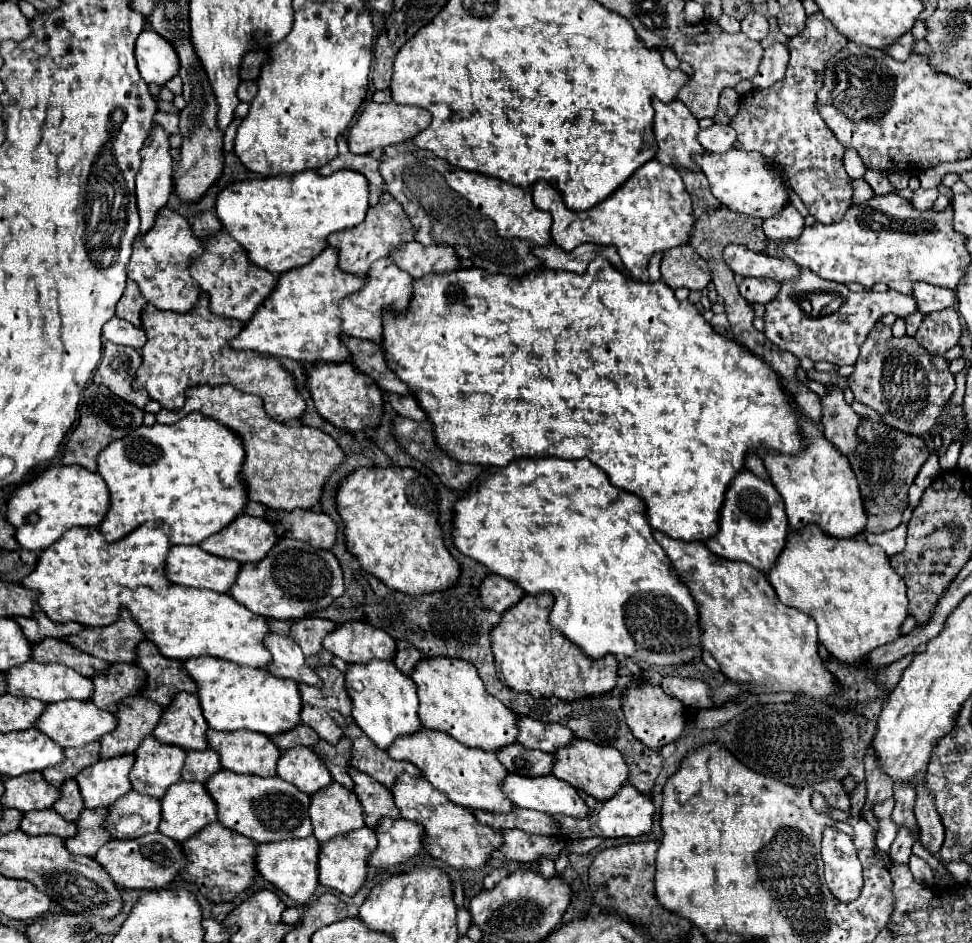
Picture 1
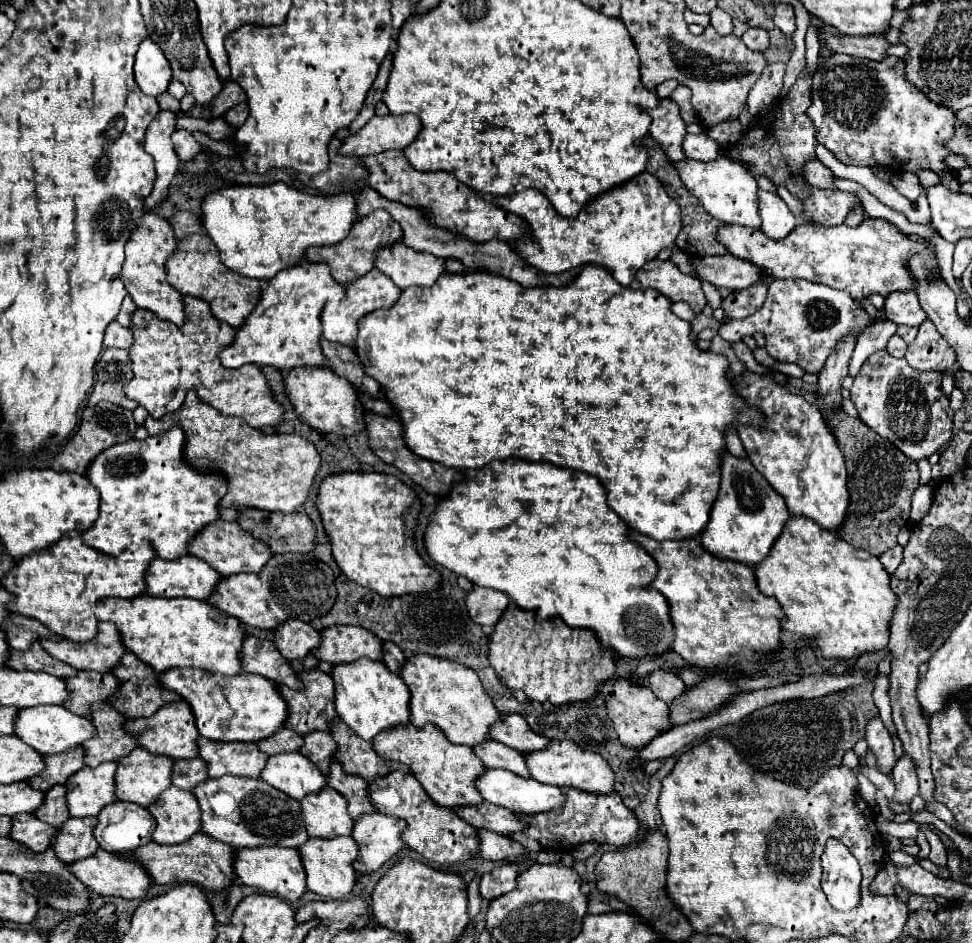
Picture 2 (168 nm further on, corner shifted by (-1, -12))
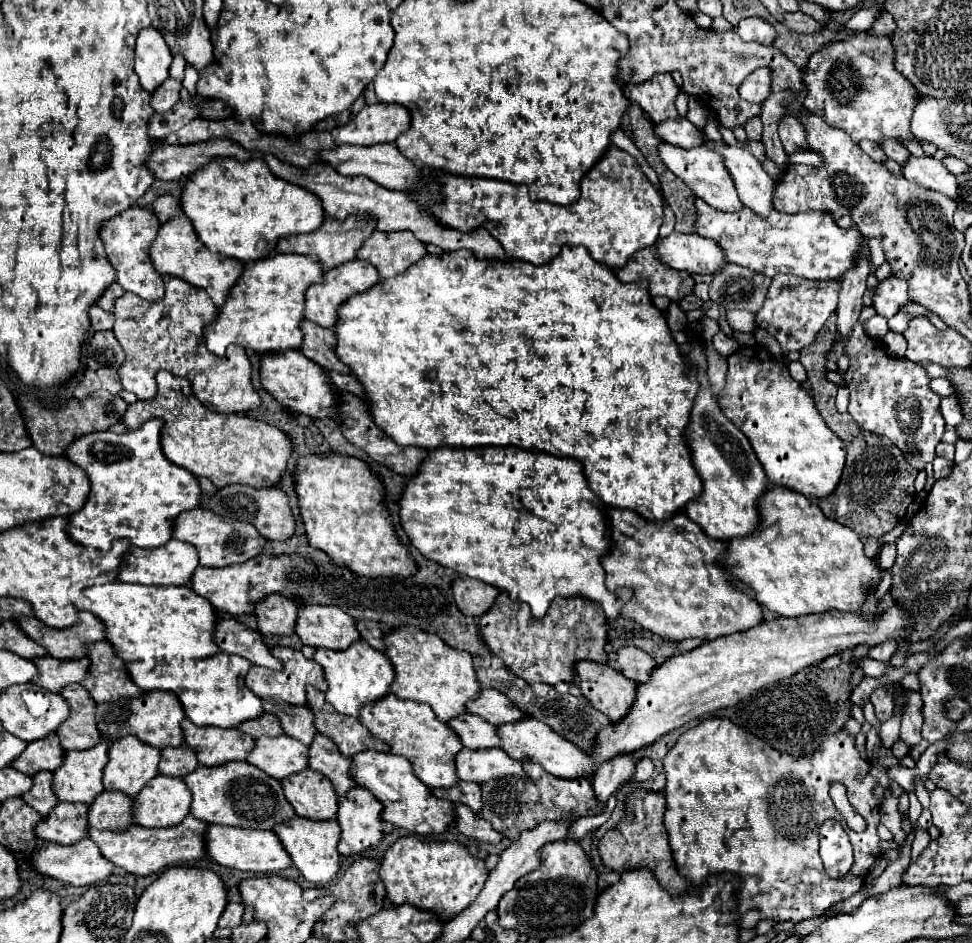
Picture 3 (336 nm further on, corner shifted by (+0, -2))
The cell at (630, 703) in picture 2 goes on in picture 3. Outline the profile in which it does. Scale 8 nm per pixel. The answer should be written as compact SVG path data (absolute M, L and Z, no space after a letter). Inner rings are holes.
M579 661L575 669L575 683L595 709L605 713L613 723L621 721L621 717L629 713L637 693L635 681L617 673L609 665L599 665L593 661Z

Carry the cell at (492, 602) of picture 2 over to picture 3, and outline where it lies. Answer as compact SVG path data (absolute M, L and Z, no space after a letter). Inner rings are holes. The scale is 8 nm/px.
M457 579L453 583L453 597L457 601L457 607L461 613L469 617L481 617L489 611L489 607L495 603L499 595L499 589L493 585L487 585L477 579Z

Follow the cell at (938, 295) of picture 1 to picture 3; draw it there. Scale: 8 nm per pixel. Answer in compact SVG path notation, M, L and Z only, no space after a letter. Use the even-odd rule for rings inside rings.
M895 275L885 279L873 295L873 307L877 309L879 315L883 315L887 319L893 317L907 303L911 303L909 293L907 293L907 283L897 279Z

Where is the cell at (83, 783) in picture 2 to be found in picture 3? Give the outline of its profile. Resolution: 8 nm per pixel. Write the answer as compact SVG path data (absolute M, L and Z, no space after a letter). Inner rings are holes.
M99 743L87 751L67 751L65 761L61 765L63 769L53 771L53 791L59 797L59 801L91 805L95 801L95 797L105 789L101 783L101 777L103 777L103 769L105 769L107 761L109 761L109 745L107 743Z

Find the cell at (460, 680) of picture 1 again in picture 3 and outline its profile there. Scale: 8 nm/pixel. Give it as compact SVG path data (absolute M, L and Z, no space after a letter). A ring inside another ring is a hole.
M401 627L385 635L385 653L395 667L395 683L391 693L403 701L407 699L431 705L435 715L445 723L459 717L461 713L467 713L467 701L477 699L481 691L471 655L445 645L437 635L427 635L427 639L419 643L413 633L413 629Z

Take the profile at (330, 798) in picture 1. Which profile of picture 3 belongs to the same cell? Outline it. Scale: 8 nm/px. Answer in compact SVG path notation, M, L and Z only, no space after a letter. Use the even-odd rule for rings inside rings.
M305 769L293 777L287 777L281 785L287 801L299 817L313 821L333 821L337 817L337 793L325 775Z

